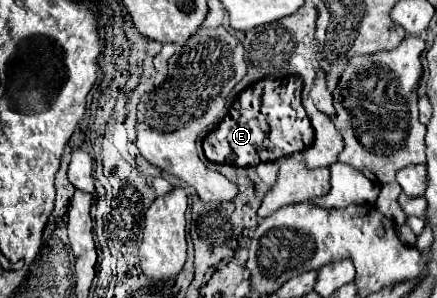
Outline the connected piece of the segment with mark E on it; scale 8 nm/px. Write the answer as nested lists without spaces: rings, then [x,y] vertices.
[[[301,77],[263,79],[247,87],[231,105],[227,117],[203,139],[205,157],[213,163],[229,163],[237,167],[255,167],[265,161],[303,151],[313,141],[313,127],[301,105]]]

